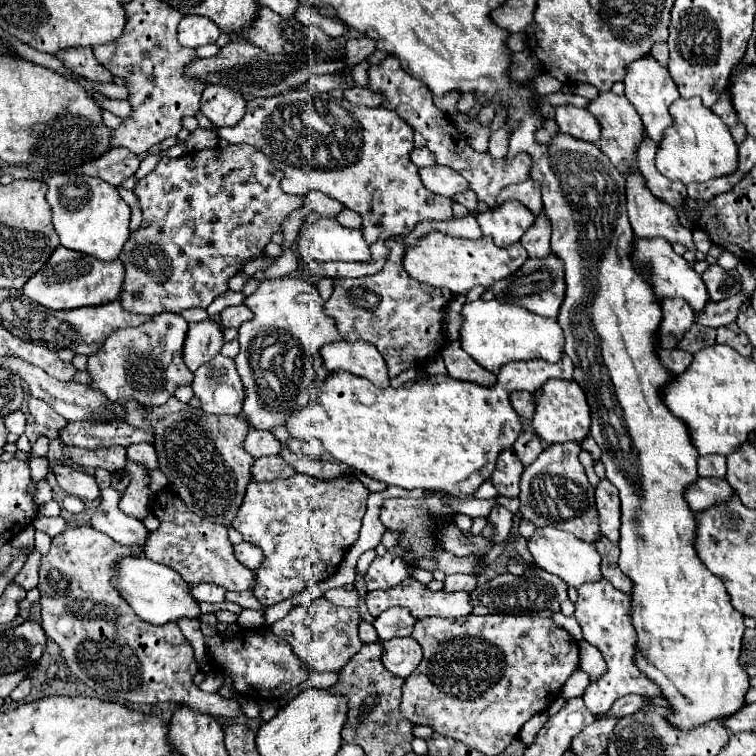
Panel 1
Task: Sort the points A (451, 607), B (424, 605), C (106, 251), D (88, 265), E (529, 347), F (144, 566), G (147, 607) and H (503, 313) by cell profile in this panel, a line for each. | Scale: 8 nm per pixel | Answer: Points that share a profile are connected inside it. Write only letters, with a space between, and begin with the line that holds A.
A B
C
D
E H
F G

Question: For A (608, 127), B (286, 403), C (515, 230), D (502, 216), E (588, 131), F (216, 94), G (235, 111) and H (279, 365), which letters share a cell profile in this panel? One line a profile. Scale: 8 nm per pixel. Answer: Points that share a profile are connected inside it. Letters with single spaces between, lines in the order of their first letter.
A
B H
C D
E
F G

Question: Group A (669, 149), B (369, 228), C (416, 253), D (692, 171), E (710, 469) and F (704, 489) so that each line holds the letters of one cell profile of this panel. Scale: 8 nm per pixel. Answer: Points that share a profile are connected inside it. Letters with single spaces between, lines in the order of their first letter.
A D
B
C
E
F

